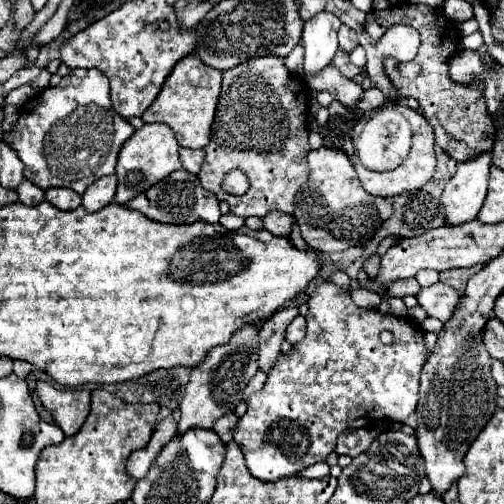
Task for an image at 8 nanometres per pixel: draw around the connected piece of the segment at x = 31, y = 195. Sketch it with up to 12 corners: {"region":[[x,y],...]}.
{"region":[[22,180],[16,192],[24,204],[40,204],[44,190]]}

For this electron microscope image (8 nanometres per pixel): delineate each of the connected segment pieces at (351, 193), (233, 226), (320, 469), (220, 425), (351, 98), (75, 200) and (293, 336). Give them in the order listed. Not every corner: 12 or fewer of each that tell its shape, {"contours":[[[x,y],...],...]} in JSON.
{"contours":[[[340,148],[308,154],[294,218],[318,252],[364,246],[392,216]],[[226,214],[220,224],[228,230],[238,230],[244,226],[244,218]],[[326,462],[314,464],[300,472],[304,478],[324,478],[330,474]],[[236,412],[216,420],[214,430],[228,444],[240,416]],[[334,64],[304,74],[312,90],[326,90],[334,100],[356,106],[362,86],[342,76]],[[48,188],[46,200],[60,210],[76,210],[82,196],[70,188]],[[298,316],[286,328],[286,340],[296,344],[306,334],[306,320]]]}

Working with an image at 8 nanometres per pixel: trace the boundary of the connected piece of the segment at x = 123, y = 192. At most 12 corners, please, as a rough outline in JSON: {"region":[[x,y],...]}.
{"region":[[144,124],[118,154],[124,204],[180,170],[166,124]]}

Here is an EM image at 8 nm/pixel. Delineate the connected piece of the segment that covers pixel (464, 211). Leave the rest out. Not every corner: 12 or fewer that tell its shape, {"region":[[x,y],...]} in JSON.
{"region":[[492,156],[460,162],[442,192],[450,226],[478,216]]}

